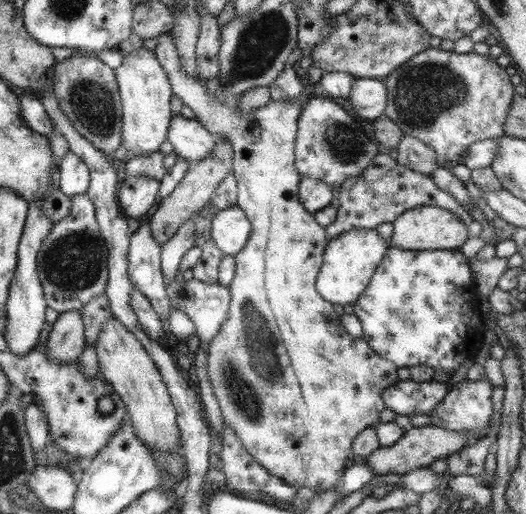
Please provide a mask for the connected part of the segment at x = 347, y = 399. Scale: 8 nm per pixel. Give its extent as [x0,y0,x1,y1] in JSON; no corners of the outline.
[154,33,398,493]

